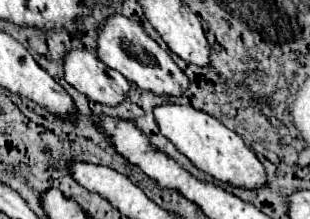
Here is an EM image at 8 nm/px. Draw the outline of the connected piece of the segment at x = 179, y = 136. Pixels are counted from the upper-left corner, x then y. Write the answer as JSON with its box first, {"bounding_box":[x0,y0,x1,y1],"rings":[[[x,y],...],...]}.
{"bounding_box":[154,104,266,188],"rings":[[[160,104],[154,108],[154,120],[158,122],[160,132],[182,154],[186,154],[194,166],[198,166],[212,178],[242,188],[258,188],[264,184],[266,174],[254,152],[244,146],[242,138],[236,132],[228,130],[222,122],[212,118],[210,114],[184,104]]]}

